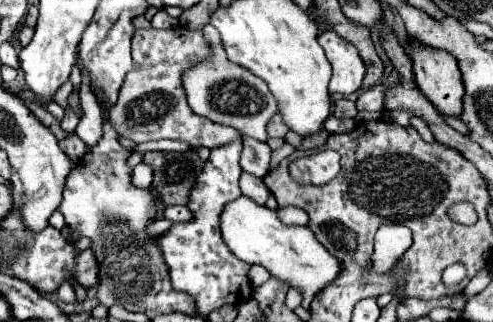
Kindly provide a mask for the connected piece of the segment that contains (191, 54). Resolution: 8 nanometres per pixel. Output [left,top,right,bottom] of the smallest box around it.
[107,24,243,150]

